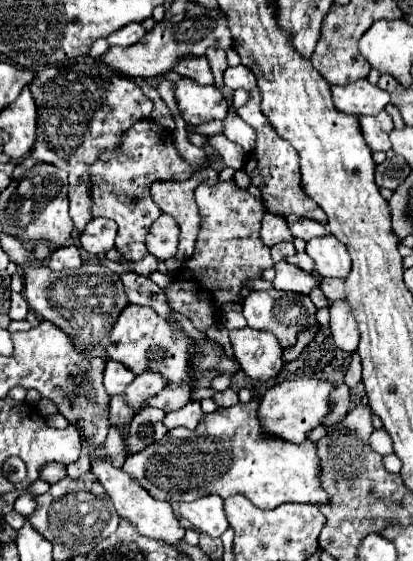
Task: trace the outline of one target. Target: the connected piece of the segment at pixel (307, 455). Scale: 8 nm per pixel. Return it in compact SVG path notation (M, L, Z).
M254 399L250 403L238 403L226 409L220 407L218 411L206 415L206 431L190 431L184 427L168 431L168 435L162 437L158 443L152 443L140 453L130 455L124 461L124 471L136 477L136 481L146 491L150 491L154 499L168 503L194 501L206 495L220 495L222 499L226 499L236 493L246 495L260 509L274 509L288 501L312 505L328 501L328 493L324 491L320 481L320 459L316 453L316 443L304 441L300 445L294 445L286 443L284 439L272 439L270 435L264 435L258 423L258 401Z

